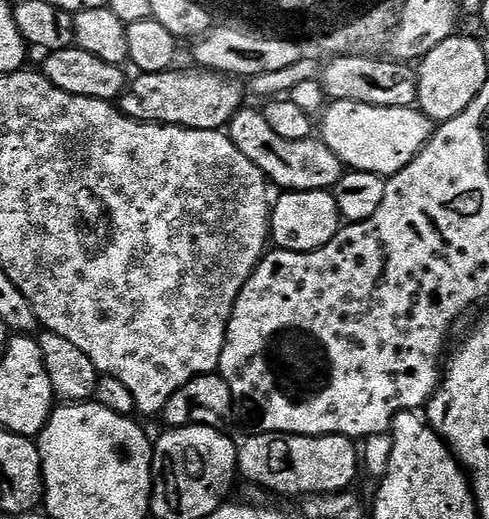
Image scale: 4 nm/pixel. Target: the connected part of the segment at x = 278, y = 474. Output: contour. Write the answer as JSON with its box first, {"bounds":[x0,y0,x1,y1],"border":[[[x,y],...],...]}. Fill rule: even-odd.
{"bounds":[236,432,362,499],"border":[[[255,432],[236,442],[236,465],[239,473],[244,474],[256,486],[264,490],[273,490],[276,494],[285,494],[288,498],[307,499],[318,494],[338,494],[349,489],[356,478],[356,469],[360,470],[362,458],[355,441],[341,434],[323,434],[306,436],[305,434],[266,434]]]}

